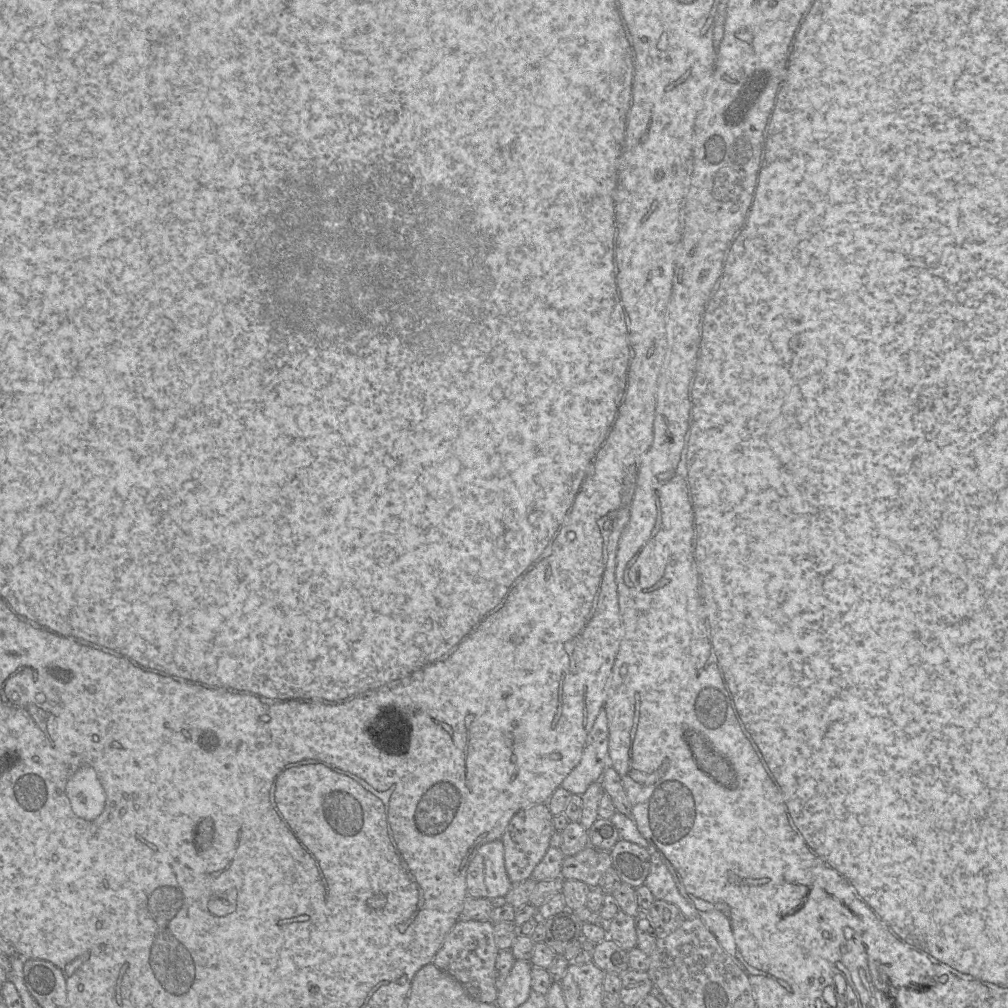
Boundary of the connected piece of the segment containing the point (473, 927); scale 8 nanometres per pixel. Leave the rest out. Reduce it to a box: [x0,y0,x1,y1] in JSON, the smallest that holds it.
[433,919,499,1003]

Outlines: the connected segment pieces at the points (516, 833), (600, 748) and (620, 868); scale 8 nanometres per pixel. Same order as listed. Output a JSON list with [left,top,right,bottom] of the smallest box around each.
[[500,804,554,884],[560,707,609,796],[610,839,650,888]]

